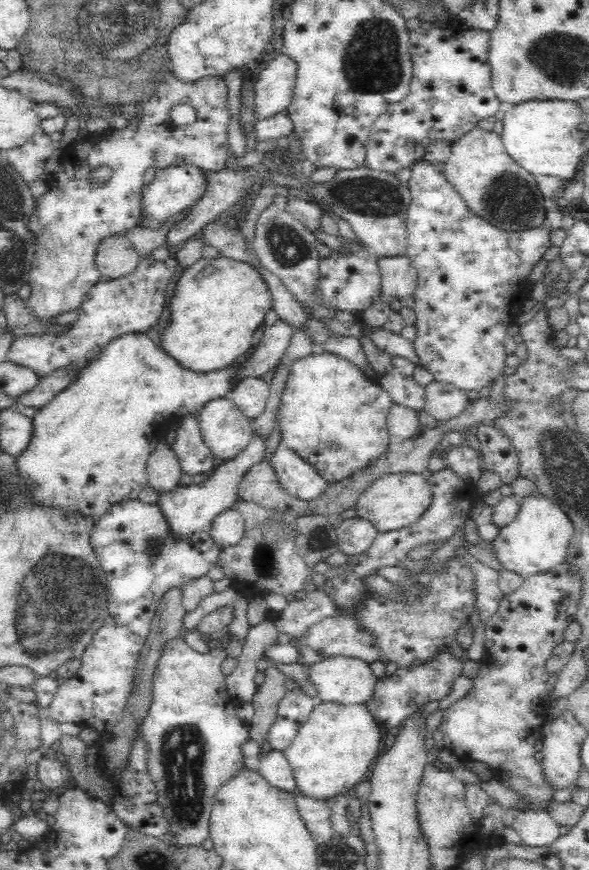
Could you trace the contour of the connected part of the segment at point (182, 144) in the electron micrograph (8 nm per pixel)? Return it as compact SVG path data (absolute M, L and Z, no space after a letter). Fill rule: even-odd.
M167 65L166 68L163 69L163 76L159 77L158 82L152 86L152 90L147 96L144 96L142 100L133 104L134 111L138 114L138 120L134 120L134 122L128 122L128 126L126 128L122 128L121 130L114 129L113 127L108 127L106 130L103 131L95 131L90 134L86 135L84 141L81 139L76 140L72 144L68 145L64 150L59 150L57 153L58 164L61 166L57 171L58 172L49 172L44 176L44 180L47 186L47 192L43 194L38 199L38 224L42 226L42 230L40 230L40 234L38 234L37 245L35 245L35 252L33 254L33 263L32 263L32 270L30 271L30 278L28 279L28 283L31 287L31 294L30 298L24 301L24 305L30 311L30 314L38 317L39 319L52 319L58 314L63 314L65 311L75 310L82 304L82 300L90 290L94 284L98 281L102 280L103 278L97 273L97 265L95 264L95 258L97 253L98 245L104 239L108 237L126 237L127 232L140 224L140 216L141 216L141 197L140 194L142 189L142 176L145 170L154 169L156 172L158 169L165 169L169 166L178 166L180 164L188 163L188 164L196 164L200 168L204 170L213 170L213 171L221 171L224 169L224 162L227 160L227 135L226 135L226 125L230 121L229 113L227 110L227 101L228 101L228 92L227 92L227 85L225 81L220 76L208 76L203 77L195 82L186 82L180 80L180 78L176 77L174 73L172 73L170 65ZM176 104L190 104L195 111L196 111L196 122L192 127L184 128L183 126L176 125L170 119L170 108L174 108ZM98 167L108 167L111 172L111 177L106 184L102 186L94 187L94 185L90 185L88 183L88 172L92 170L92 168Z

